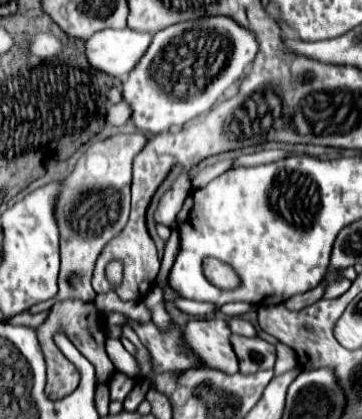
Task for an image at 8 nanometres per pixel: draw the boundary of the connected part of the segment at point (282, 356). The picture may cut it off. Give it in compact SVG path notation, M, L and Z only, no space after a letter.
M277 344L277 362L275 362L275 374L283 374L287 370L293 370L297 366L297 356L293 350L289 350L285 344Z

